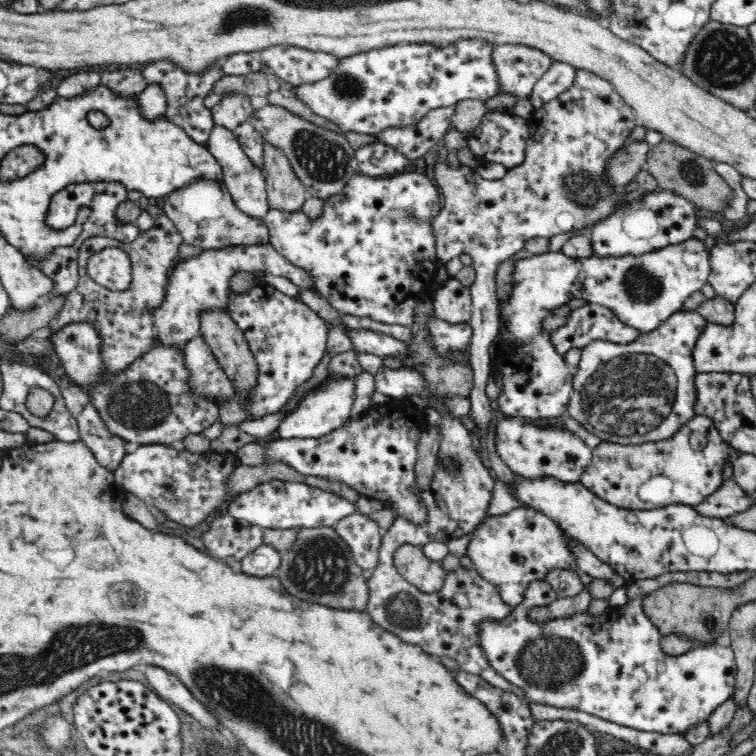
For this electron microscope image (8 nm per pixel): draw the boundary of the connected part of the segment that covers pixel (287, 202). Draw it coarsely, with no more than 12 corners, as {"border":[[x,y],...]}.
{"border":[[268,144],[270,208],[300,212],[308,192],[288,158]]}

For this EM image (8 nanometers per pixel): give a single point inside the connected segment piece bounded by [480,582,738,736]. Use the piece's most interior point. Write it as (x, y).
(613, 666)

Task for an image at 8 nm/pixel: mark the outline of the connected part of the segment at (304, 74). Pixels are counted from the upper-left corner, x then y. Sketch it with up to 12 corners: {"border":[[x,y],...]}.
{"border":[[284,44],[256,54],[270,74],[314,84],[332,74],[338,58]]}

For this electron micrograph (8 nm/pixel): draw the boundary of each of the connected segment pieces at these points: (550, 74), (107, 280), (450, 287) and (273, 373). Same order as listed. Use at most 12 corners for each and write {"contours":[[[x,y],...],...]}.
{"contours":[[[552,62],[536,82],[530,102],[536,110],[572,88],[576,70]],[[106,248],[88,262],[88,276],[112,292],[130,290],[132,262]],[[458,280],[436,284],[438,320],[470,324],[472,292]],[[272,284],[228,292],[256,358],[240,394],[210,344],[182,348],[188,392],[276,416],[326,354],[330,326]]]}

